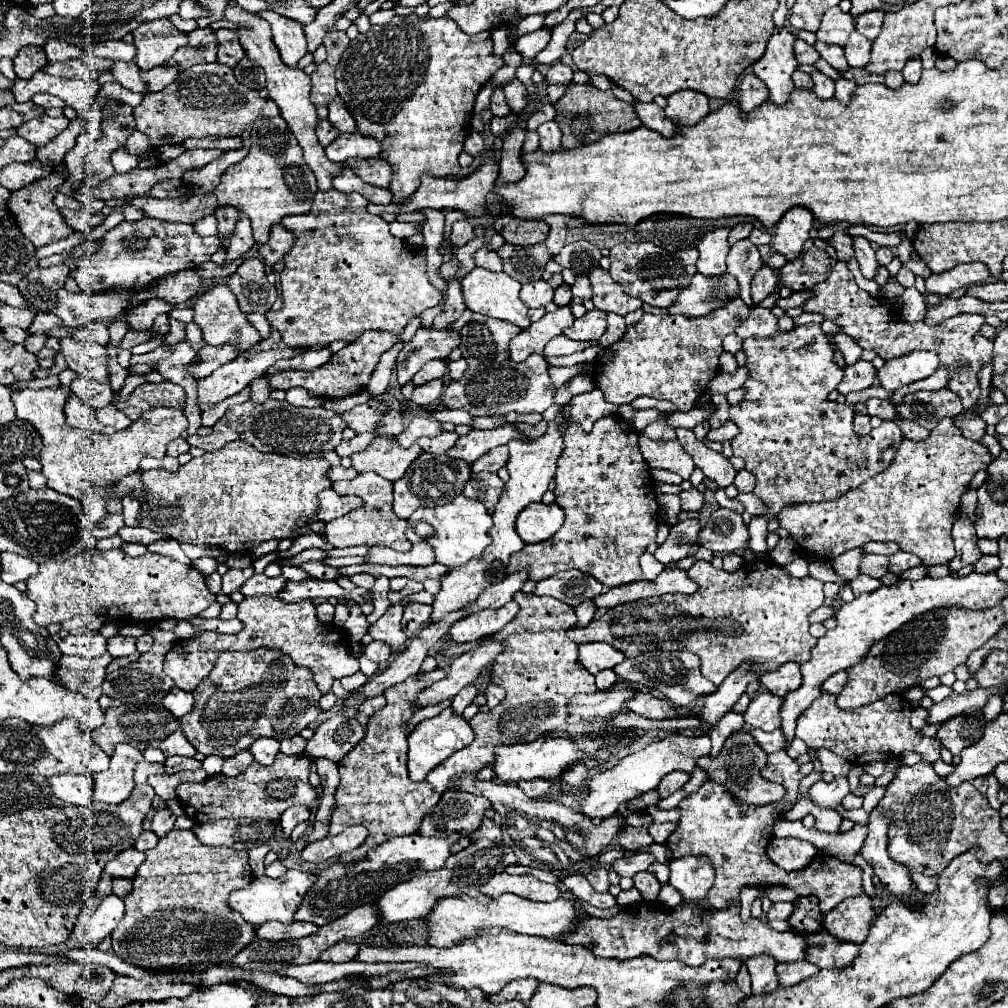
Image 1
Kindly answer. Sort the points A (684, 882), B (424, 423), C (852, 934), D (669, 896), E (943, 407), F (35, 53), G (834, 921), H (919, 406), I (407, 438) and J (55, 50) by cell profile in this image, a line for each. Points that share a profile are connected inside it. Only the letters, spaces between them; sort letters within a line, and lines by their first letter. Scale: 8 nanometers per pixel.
A
B I
C G
D
E H
F
J

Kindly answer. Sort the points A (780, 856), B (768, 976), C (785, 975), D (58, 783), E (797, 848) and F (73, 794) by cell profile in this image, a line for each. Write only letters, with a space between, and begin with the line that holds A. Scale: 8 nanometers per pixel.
A E
B
C
D F

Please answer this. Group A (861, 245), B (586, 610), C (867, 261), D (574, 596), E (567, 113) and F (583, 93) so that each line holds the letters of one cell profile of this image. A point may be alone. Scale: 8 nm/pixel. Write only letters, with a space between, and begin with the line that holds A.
A C
B
D
E F

